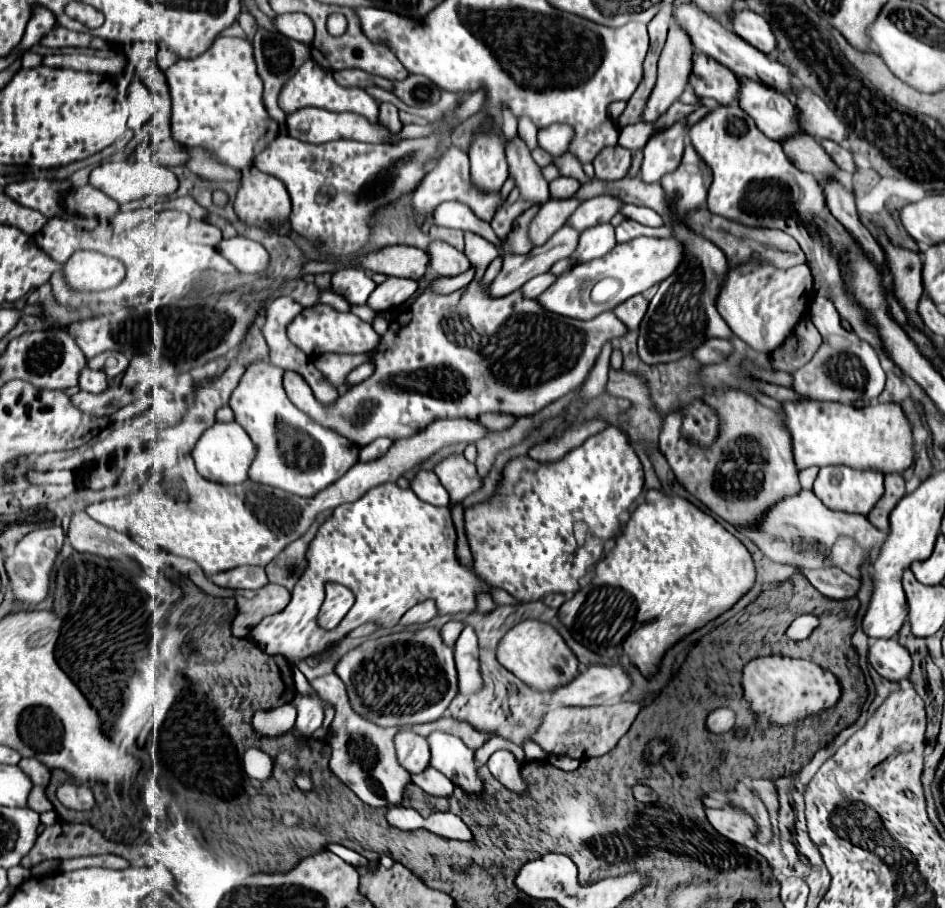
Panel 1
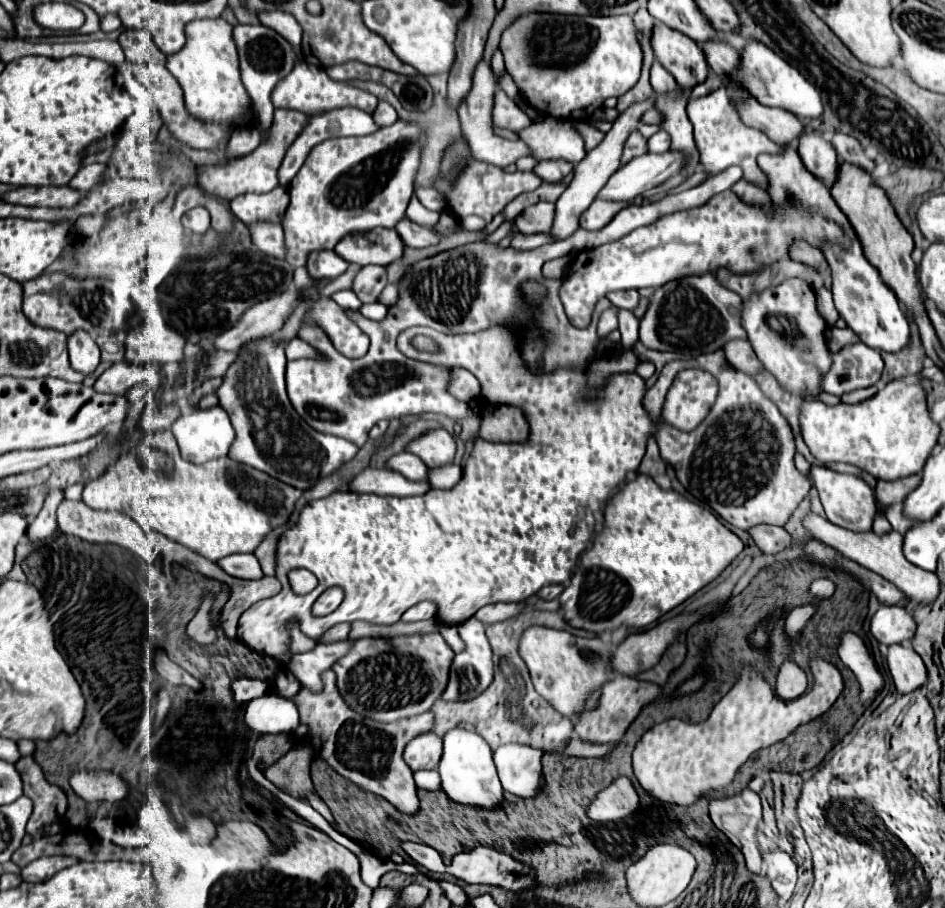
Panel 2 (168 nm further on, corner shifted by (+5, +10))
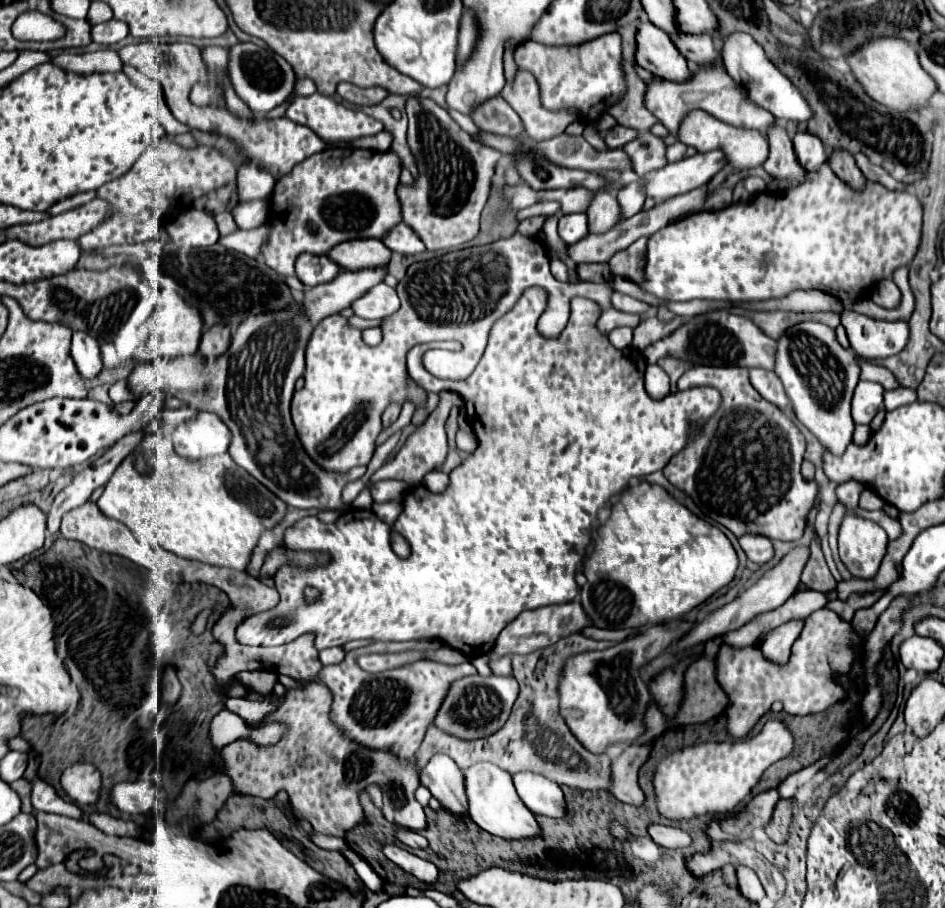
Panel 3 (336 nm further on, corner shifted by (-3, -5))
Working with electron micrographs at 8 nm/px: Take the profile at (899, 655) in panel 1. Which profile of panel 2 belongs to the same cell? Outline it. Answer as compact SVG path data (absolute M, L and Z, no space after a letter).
M892 645L886 655L888 669L900 695L922 689L928 683L928 671L922 657L908 645Z

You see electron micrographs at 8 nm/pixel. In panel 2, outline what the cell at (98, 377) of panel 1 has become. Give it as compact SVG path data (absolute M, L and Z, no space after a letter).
M82 329L68 335L68 353L72 369L80 373L92 373L100 363L100 349L96 341Z

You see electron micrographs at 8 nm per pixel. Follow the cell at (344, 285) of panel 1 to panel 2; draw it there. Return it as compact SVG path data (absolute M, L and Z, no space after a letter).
M316 251L306 259L306 271L312 279L336 279L348 269L348 263L342 261L334 251Z

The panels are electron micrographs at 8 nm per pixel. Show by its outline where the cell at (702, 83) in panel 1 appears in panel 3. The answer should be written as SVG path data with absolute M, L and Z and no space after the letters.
M642 22L638 26L636 42L638 66L670 82L688 82L692 78L688 60L682 56L682 52L678 52L672 38L654 24Z

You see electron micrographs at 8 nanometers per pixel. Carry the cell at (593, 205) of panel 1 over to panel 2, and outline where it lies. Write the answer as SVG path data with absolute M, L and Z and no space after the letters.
M682 151L644 153L622 165L598 193L608 201L632 201L636 195L662 185L668 177L680 173L686 165Z

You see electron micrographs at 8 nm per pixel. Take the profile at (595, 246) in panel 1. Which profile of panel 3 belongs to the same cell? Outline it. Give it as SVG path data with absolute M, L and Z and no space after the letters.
M598 194L590 208L586 210L588 216L588 232L590 234L604 234L622 222L622 208L614 194Z

